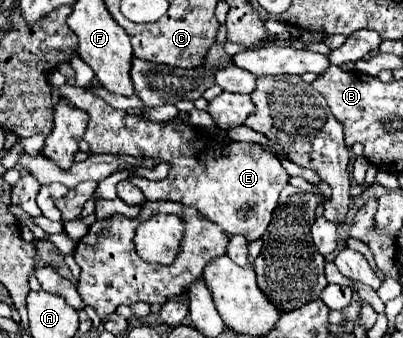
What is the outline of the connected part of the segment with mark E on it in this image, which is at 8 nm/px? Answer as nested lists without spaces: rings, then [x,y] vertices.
[[[65,84],[53,92],[69,98],[77,108],[89,114],[89,126],[83,138],[89,142],[93,154],[129,154],[137,158],[147,156],[153,160],[171,162],[171,172],[161,182],[149,182],[143,178],[131,180],[149,202],[173,200],[185,206],[193,206],[207,220],[215,222],[225,234],[245,236],[247,244],[263,236],[277,206],[277,198],[289,182],[289,174],[271,152],[265,152],[257,144],[247,142],[231,142],[229,146],[217,144],[213,150],[209,150],[201,136],[187,136],[183,126],[175,122],[163,126],[159,122],[129,116],[123,110],[111,108],[105,100],[89,90]]]

